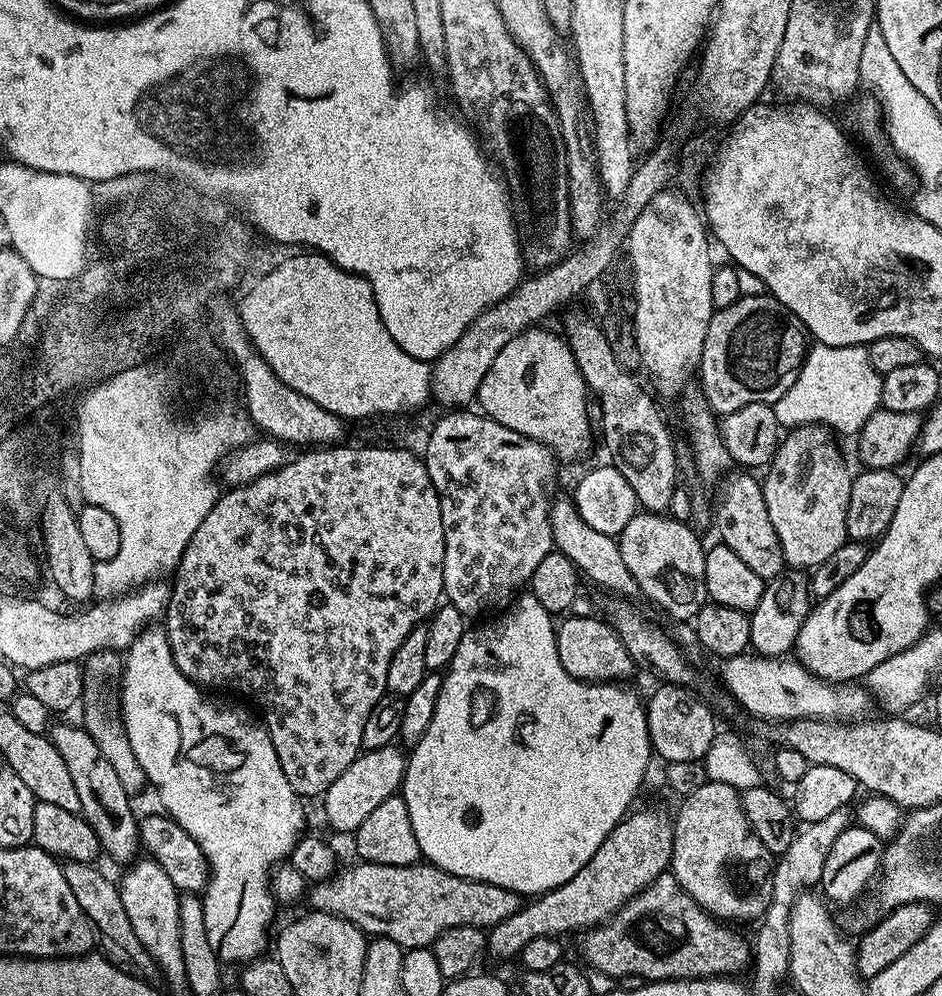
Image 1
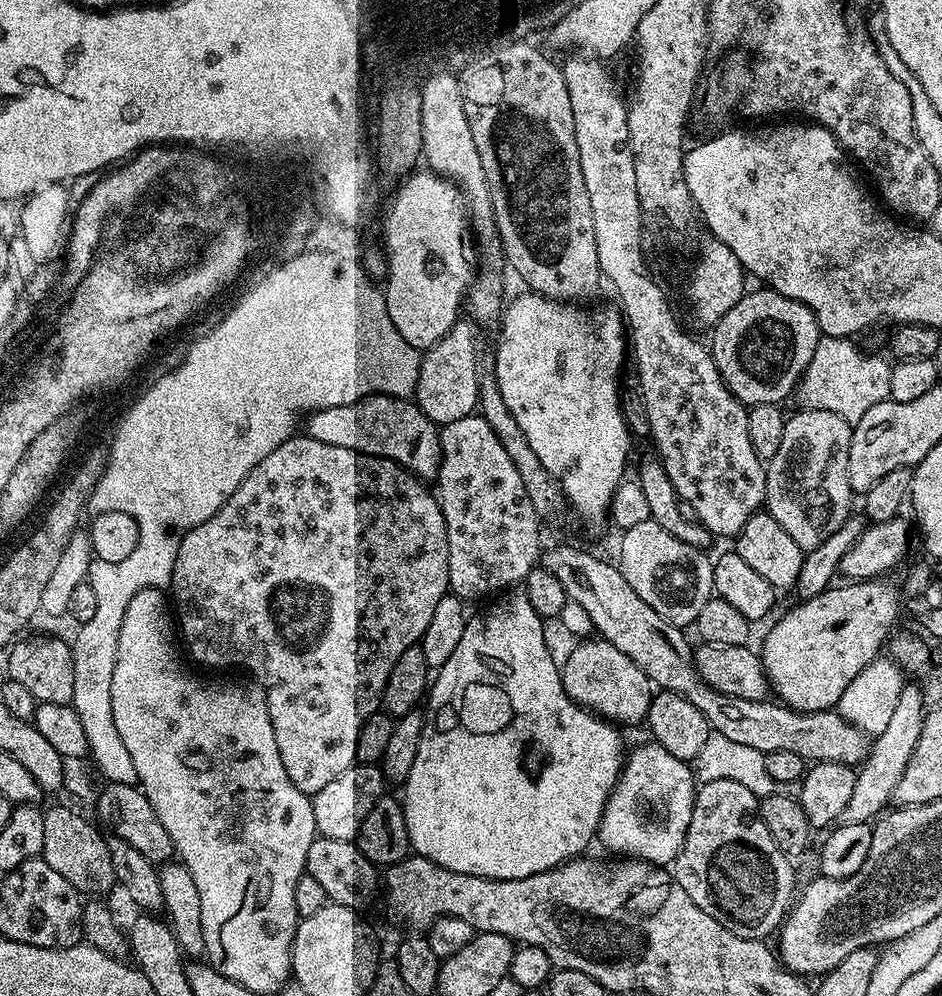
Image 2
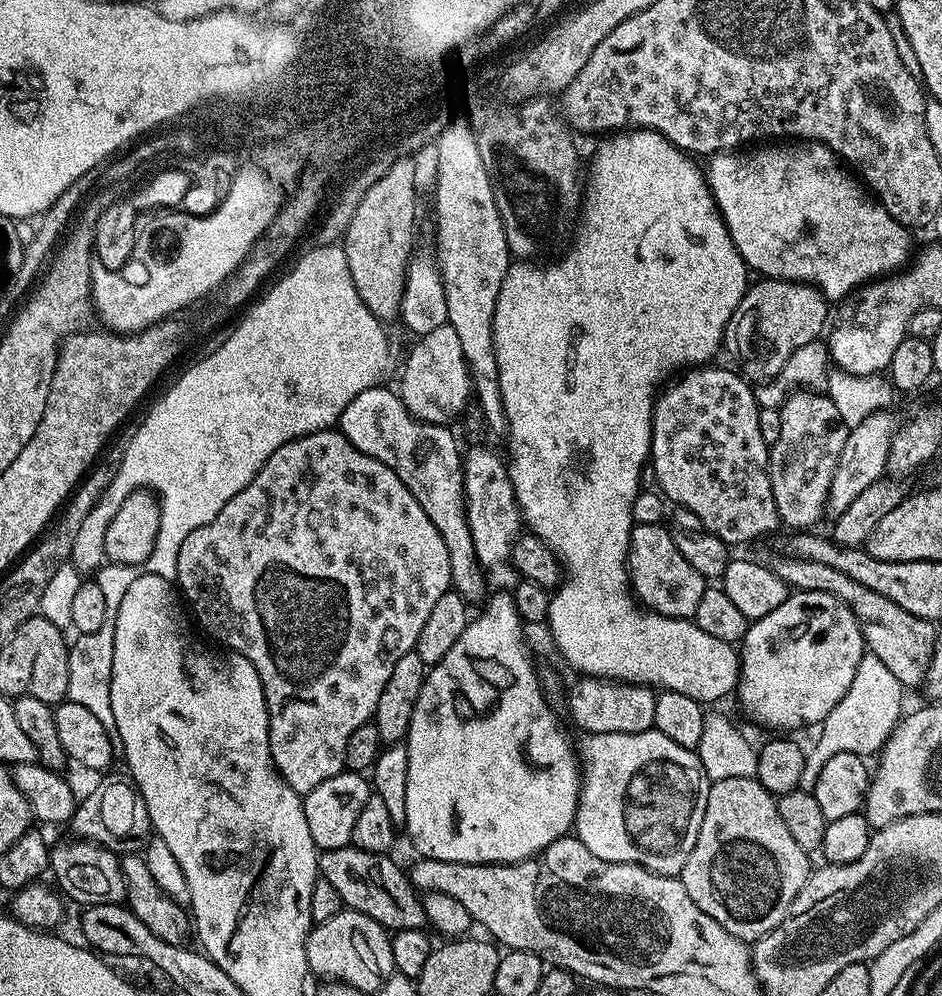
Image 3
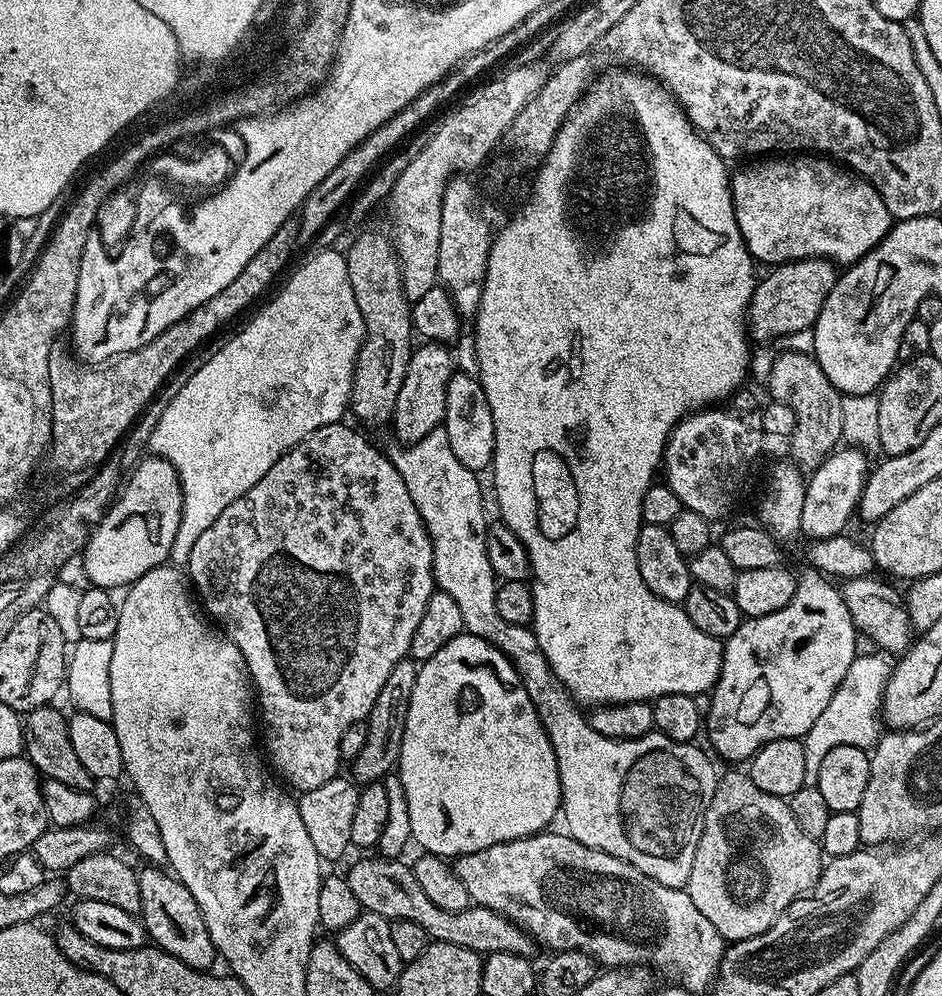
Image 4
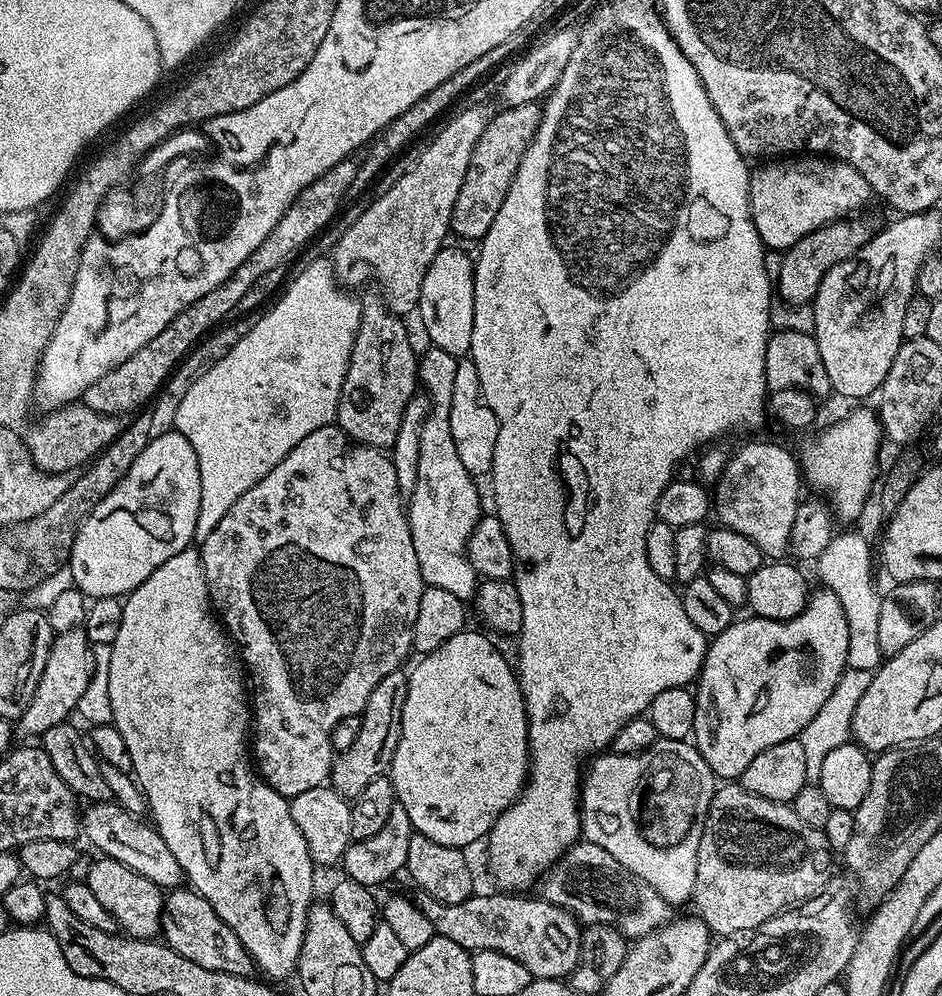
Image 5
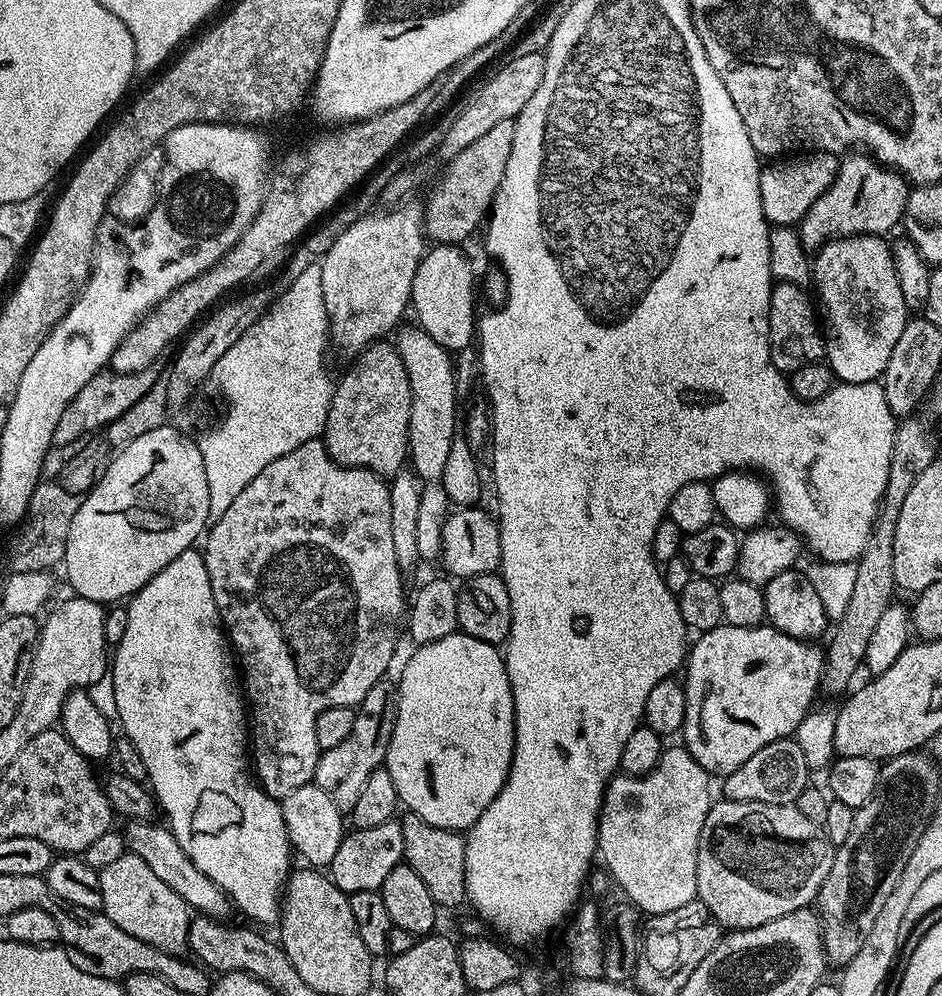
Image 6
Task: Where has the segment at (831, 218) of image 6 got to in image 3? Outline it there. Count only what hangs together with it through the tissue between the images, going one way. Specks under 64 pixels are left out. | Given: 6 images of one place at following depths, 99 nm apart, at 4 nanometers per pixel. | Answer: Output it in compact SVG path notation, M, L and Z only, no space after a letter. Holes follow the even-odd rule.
M760 278L744 293L742 302L730 314L730 322L724 331L723 351L732 355L731 363L735 365L741 376L749 382L765 380L771 382L783 373L784 367L789 362L794 350L801 349L807 343L821 339L820 331L828 320L829 301L824 299L820 289L814 284L799 284L793 280L769 280Z

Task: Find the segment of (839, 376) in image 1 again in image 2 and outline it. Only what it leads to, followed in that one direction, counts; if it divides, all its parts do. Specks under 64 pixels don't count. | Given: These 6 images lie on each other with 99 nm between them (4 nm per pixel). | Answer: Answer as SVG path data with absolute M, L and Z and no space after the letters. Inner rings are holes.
M821 335L814 357L801 377L803 403L814 409L838 414L855 426L871 406L890 398L891 363L874 355L864 354L849 337Z

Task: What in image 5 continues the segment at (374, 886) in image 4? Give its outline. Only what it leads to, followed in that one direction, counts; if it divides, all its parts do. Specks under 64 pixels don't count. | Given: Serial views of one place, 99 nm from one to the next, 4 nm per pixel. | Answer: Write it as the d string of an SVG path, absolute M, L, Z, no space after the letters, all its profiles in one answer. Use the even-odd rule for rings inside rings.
M493 893L488 896L473 894L456 903L440 903L432 896L421 895L418 903L437 936L450 939L468 952L495 950L517 959L533 979L567 979L580 961L583 931L579 920L565 908L543 898Z

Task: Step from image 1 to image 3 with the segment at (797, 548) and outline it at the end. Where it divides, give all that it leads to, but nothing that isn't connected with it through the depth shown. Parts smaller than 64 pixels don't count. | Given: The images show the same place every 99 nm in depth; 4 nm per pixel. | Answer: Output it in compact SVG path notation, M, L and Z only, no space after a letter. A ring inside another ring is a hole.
M807 390L794 391L788 396L785 403L781 405L779 409L780 417L782 418L782 434L778 434L778 442L771 445L768 453L768 473L770 474L770 486L772 487L772 493L774 494L774 502L778 506L778 514L780 515L781 521L783 521L785 525L789 524L789 529L812 530L817 527L816 523L818 523L823 516L826 516L826 509L828 507L828 491L834 482L834 470L842 458L842 450L846 446L846 438L848 437L849 428L846 422L844 422L839 416L838 409L834 406L834 402L831 401L831 398L822 392Z

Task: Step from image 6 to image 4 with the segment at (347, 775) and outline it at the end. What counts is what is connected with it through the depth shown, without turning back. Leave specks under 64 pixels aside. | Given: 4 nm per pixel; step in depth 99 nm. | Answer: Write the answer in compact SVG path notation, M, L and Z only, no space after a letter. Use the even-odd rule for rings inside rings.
M405 658L390 670L386 682L382 685L382 694L378 694L378 702L374 702L372 712L366 721L368 733L366 746L362 746L362 754L350 762L351 775L360 782L380 782L400 763L402 750L402 734L406 734L406 710L410 710L410 694L414 694L417 661Z

